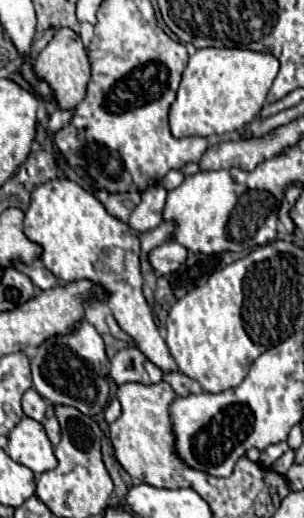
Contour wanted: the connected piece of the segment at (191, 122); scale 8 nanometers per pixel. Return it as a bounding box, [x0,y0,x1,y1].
[169,47,279,137]

